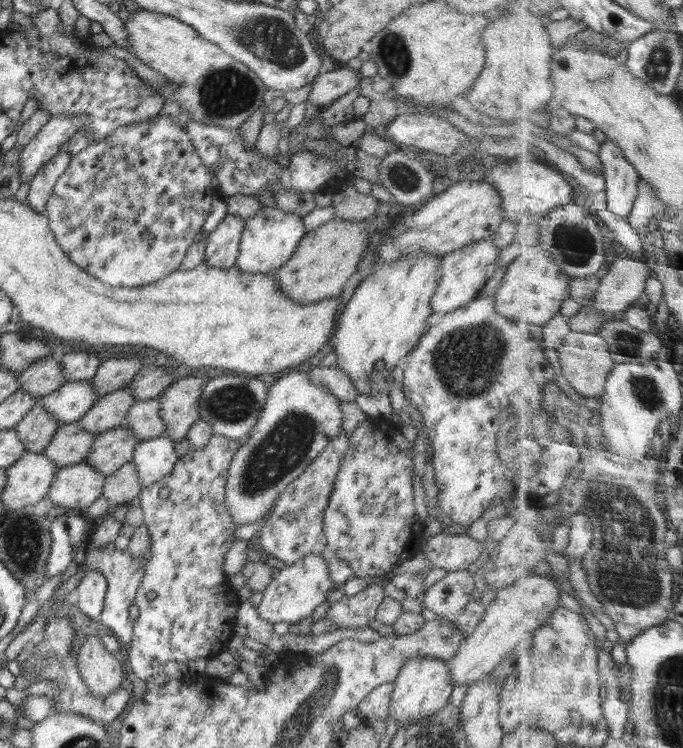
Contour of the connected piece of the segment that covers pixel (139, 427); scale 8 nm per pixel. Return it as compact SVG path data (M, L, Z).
M158 399L135 400L126 415L125 426L137 436L138 442L152 440L164 434L164 422L160 418Z

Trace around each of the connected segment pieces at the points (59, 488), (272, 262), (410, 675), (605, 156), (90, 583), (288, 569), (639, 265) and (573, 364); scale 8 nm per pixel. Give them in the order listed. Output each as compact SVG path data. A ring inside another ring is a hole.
M85 462L59 468L50 485L46 499L51 500L57 506L57 510L76 513L80 509L86 510L96 499L102 496L104 483L105 476L94 468L90 468Z
M276 206L259 208L252 218L245 221L239 244L239 255L235 264L236 268L248 274L274 274L276 270L288 262L298 243L303 239L306 230L302 219L301 216L280 210Z
M416 655L404 662L401 673L393 682L389 704L390 717L397 722L398 729L407 727L414 721L433 719L437 712L449 703L453 684L448 674L449 668L444 661L428 655Z
M607 139L602 144L600 156L605 164L609 209L628 219L640 196L638 184L642 176L615 140Z
M90 569L81 576L75 588L71 601L75 603L86 616L98 618L101 616L108 582L106 577L98 571Z
M308 555L286 565L274 575L266 590L263 590L262 600L256 610L262 620L271 623L286 622L291 625L311 616L316 606L324 602L328 593L336 586L329 577L327 555Z
M618 258L616 262L611 264L609 273L601 279L595 304L586 305L586 307L594 307L605 313L627 311L646 292L650 274L652 274L652 268L648 266L648 263L636 258Z
M589 333L590 344L584 338L574 344L567 342L558 348L563 376L582 397L600 398L608 389L608 379L618 360L612 358L611 344L600 333ZM578 372L578 374L565 374Z

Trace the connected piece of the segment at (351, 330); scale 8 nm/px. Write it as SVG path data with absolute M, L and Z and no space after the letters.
M418 253L417 255L412 255L411 257L402 257L401 259L391 262L390 264L384 263L383 265L378 265L355 289L350 301L346 304L344 311L342 311L342 315L339 317L335 327L336 332L333 334L331 339L334 342L334 349L332 352L338 355L336 367L341 368L341 370L346 373L348 380L354 384L358 395L374 396L374 394L382 394L382 392L389 394L388 386L391 382L394 382L390 374L392 368L400 362L400 358L405 360L411 350L418 344L418 341L422 336L422 330L424 330L424 326L426 326L426 320L428 320L430 315L434 312L431 309L430 301L438 286L440 265L441 257L433 255L432 253Z

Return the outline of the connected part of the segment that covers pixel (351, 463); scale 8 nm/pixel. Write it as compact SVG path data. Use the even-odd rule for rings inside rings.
M367 416L349 436L348 451L340 463L340 470L324 512L323 530L327 538L326 552L328 555L349 562L354 577L383 576L422 550L424 522L414 511L414 495L410 482L410 477L414 474L415 450L415 442L408 441L400 430L393 426L391 418ZM376 444L382 446L380 454L384 458L376 457L376 452L373 450Z

